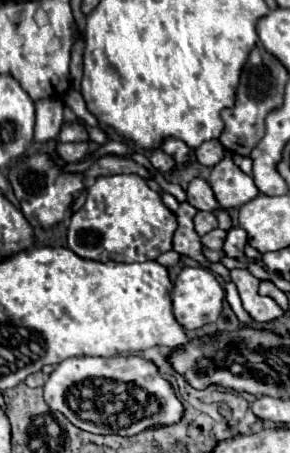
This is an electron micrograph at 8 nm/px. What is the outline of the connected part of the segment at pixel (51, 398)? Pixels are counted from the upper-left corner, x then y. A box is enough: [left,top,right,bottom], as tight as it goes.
[43,356,185,436]

